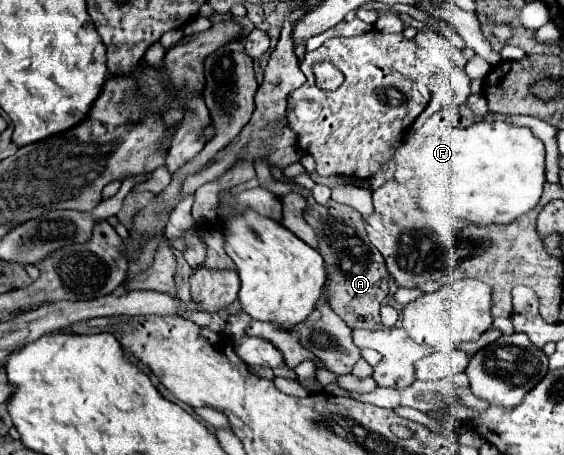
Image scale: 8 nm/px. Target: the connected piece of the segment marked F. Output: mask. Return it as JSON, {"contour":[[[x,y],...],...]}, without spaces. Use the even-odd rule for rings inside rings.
{"contour":[[[427,122],[415,134],[407,133],[394,156],[370,179],[372,189],[378,189],[392,179],[411,179],[406,182],[409,193],[415,197],[415,203],[419,203],[425,221],[427,217],[435,221],[457,217],[477,227],[513,223],[539,203],[545,185],[545,147],[531,129],[509,123],[475,123],[469,129],[449,128],[445,132],[435,128],[437,126]]]}

